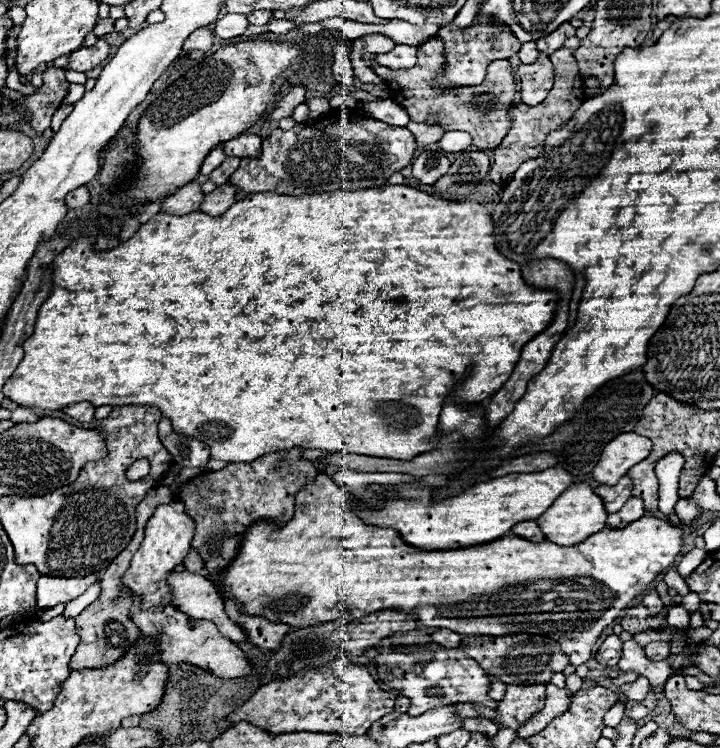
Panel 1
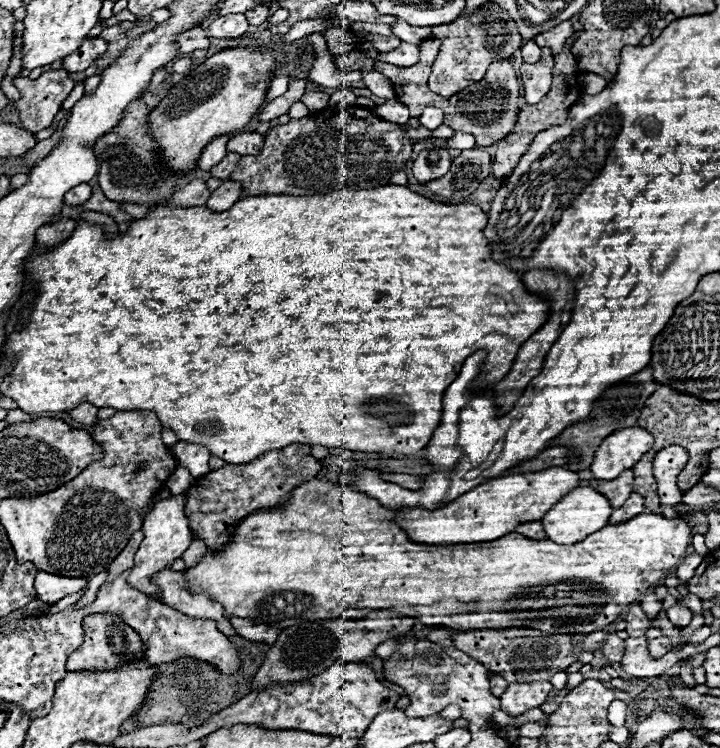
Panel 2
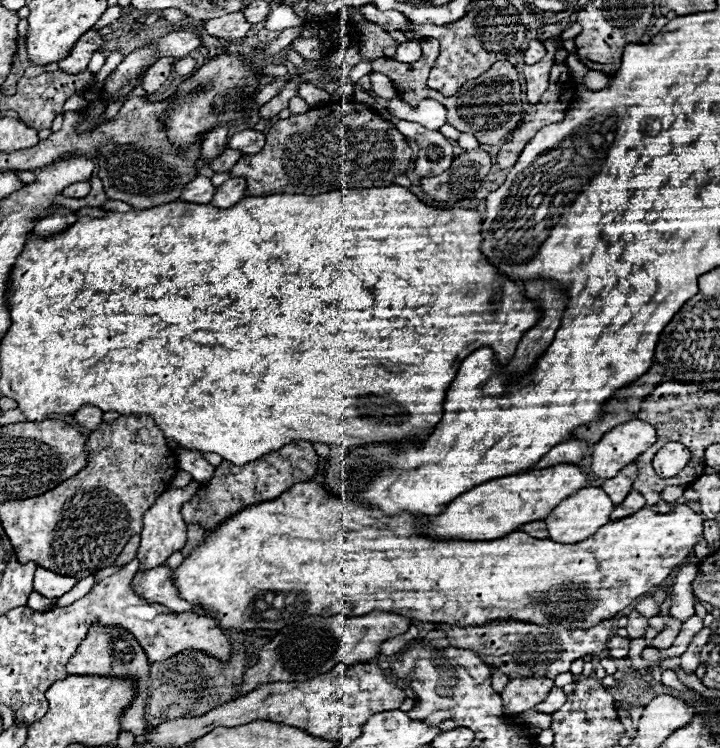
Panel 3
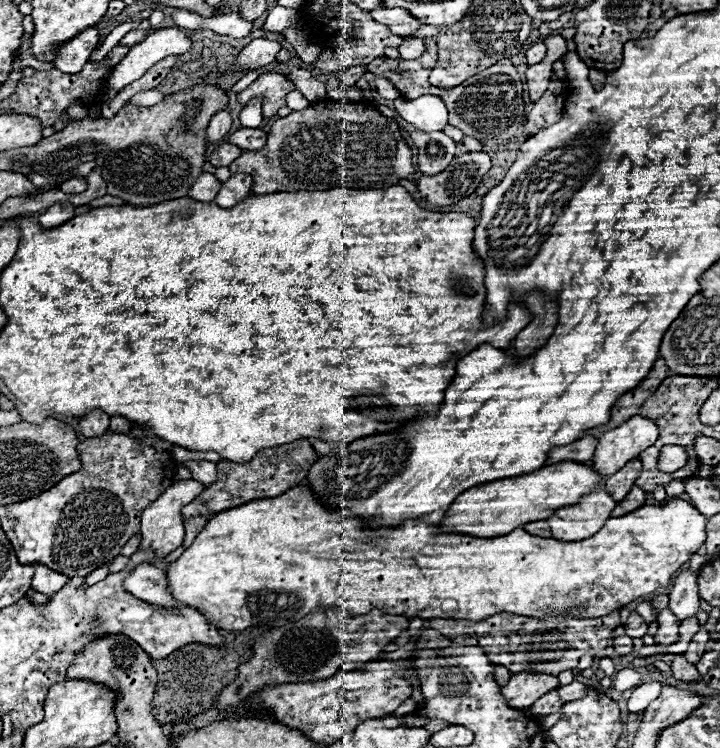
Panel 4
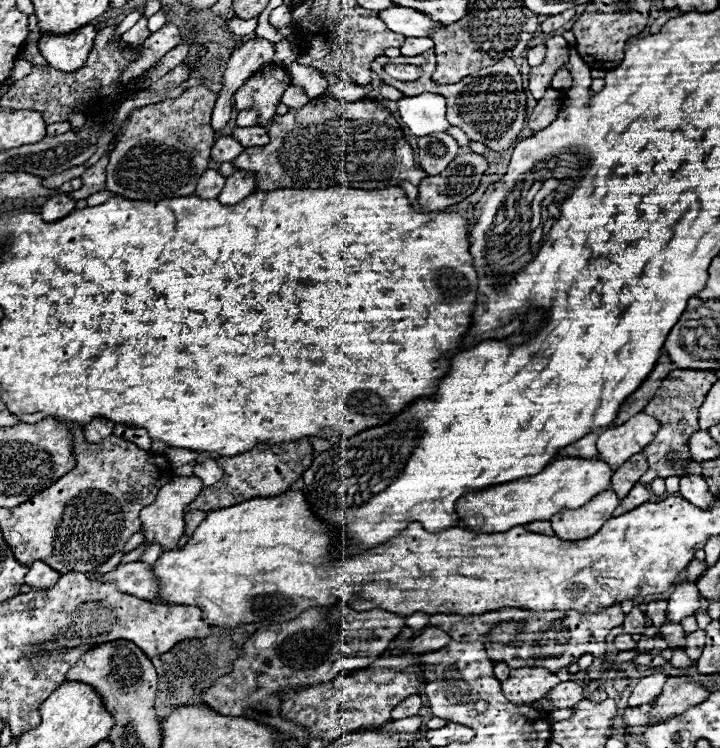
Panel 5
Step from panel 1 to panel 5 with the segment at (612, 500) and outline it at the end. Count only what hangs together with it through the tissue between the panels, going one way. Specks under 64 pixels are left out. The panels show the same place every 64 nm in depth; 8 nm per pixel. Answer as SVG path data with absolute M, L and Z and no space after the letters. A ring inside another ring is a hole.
M634 454L628 462L624 462L624 466L620 466L620 470L616 470L612 474L610 490L616 492L618 498L624 498L624 494L628 494L628 490L632 490L632 486L640 480L640 476L646 470L648 470L648 462L646 462L644 454Z

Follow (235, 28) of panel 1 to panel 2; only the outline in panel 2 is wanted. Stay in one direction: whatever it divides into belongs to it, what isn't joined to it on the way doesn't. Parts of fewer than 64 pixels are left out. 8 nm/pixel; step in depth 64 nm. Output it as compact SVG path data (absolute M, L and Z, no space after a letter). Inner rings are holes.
M228 14L228 16L216 18L210 24L208 34L212 38L240 38L246 34L246 30L248 30L248 22L244 14Z

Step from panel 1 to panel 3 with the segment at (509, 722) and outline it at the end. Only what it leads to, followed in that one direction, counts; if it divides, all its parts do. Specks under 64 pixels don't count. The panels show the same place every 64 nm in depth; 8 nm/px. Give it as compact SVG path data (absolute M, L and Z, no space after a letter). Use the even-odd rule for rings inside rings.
M518 678L510 680L502 692L504 712L508 716L520 714L524 710L534 708L536 704L544 702L550 690L554 688L554 680L550 678Z

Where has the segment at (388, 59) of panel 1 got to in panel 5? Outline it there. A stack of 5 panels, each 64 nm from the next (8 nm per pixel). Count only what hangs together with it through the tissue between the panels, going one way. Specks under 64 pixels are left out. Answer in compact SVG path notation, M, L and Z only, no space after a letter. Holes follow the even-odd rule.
M406 38L404 44L400 46L400 52L402 56L418 56L430 48L434 48L432 38Z

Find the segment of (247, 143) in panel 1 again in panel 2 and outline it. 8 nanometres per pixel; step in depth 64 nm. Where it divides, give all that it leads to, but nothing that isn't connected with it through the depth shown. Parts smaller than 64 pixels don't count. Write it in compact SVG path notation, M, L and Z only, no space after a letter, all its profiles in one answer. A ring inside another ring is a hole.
M242 132L228 140L228 152L236 152L240 156L258 156L262 150L264 138L258 132Z

